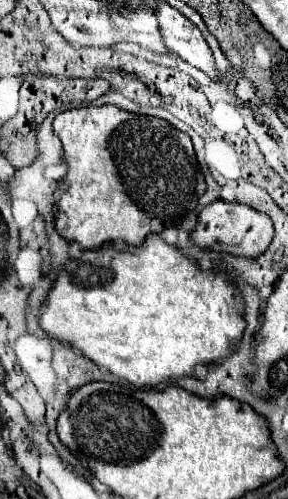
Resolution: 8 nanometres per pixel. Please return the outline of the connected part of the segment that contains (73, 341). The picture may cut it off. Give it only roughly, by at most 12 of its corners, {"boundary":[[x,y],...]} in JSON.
{"boundary":[[150,234],[68,260],[38,324],[136,388],[230,356],[242,300]]}

